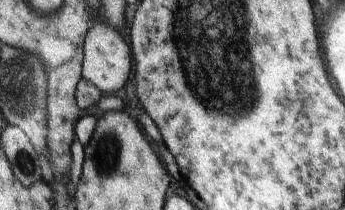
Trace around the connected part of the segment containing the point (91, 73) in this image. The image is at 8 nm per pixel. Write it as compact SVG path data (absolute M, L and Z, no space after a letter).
M98 20L94 26L86 32L84 44L84 60L82 60L82 80L88 80L92 86L96 86L100 92L116 92L120 90L130 74L130 46L122 40L120 32L110 28L108 24L100 24Z

